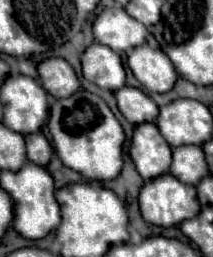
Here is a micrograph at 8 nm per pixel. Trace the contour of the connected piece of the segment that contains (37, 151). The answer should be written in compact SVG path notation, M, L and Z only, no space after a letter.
M35 132L35 134L25 136L25 142L27 142L27 158L33 164L47 166L51 160L51 154L53 154L53 148L47 142L47 138L41 132Z

